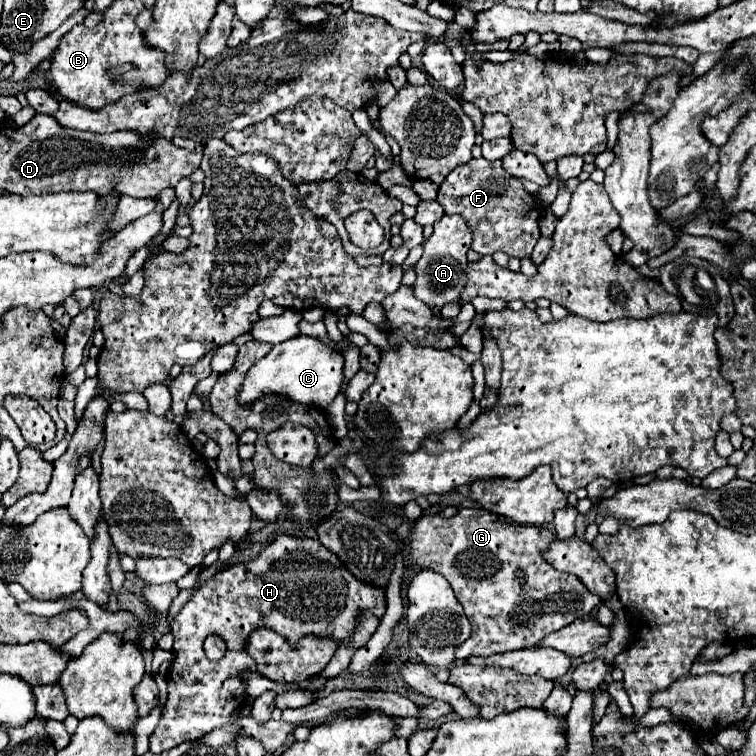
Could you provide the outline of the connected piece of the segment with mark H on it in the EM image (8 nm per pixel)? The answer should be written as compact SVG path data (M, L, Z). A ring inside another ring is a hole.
M278 535L254 561L234 565L204 581L170 625L174 635L174 661L166 675L168 701L162 709L160 723L150 735L150 751L168 751L228 723L232 711L246 699L240 679L242 671L256 671L256 665L244 651L252 629L262 625L270 627L292 645L308 633L326 635L342 643L352 635L358 611L372 611L376 617L382 617L386 611L386 593L360 583L320 541L306 537ZM214 629L226 629L228 655L220 661L210 661L202 649L204 639Z

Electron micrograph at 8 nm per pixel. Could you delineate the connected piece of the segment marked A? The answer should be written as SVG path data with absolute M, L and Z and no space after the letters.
M444 215L434 223L432 237L424 243L424 255L416 263L418 279L414 283L414 295L420 297L426 305L436 305L438 309L448 301L460 299L460 291L464 289L464 267L468 265L466 253L472 245L472 231L468 229L464 217L460 215Z

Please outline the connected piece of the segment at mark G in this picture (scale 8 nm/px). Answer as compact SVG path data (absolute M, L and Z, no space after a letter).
M478 507L460 509L450 519L442 515L424 515L414 521L412 537L408 543L408 569L412 569L414 573L424 569L442 573L452 585L458 601L462 603L472 623L472 637L456 649L458 659L468 659L470 655L488 657L494 653L534 647L544 635L560 631L562 627L570 625L580 617L588 617L602 603L602 599L590 593L576 575L560 573L544 563L542 555L554 539L556 535L546 527L512 525L512 521Z

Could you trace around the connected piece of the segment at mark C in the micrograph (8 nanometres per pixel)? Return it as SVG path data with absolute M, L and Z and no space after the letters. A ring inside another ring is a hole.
M300 335L300 339L290 339L280 345L274 345L266 357L262 357L258 363L250 367L236 401L240 403L240 407L250 407L256 399L264 395L280 395L294 403L328 407L340 391L344 379L342 367L344 367L342 353L326 347L322 341L314 337Z

